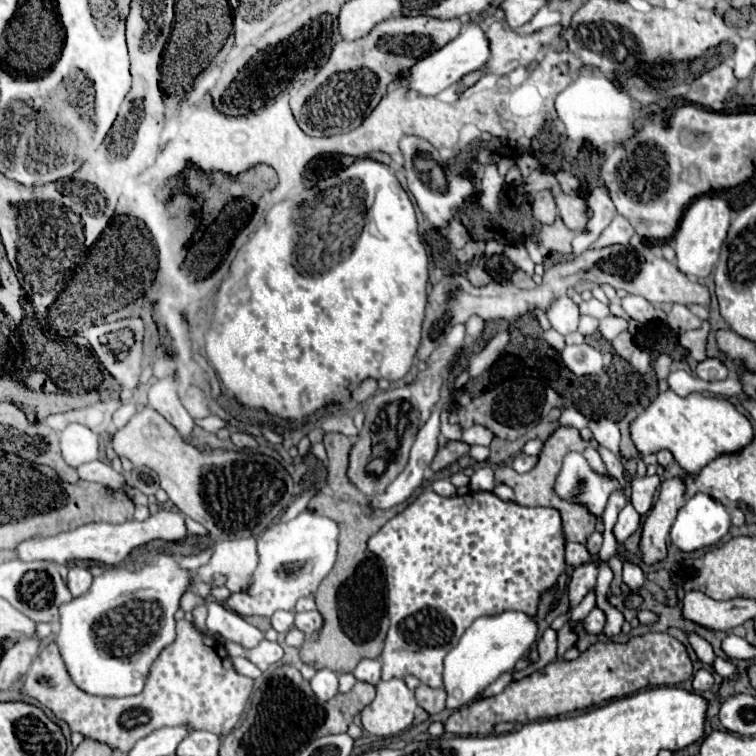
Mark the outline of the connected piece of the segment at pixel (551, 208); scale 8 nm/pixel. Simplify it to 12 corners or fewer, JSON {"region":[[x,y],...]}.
{"region":[[552,191],[536,193],[532,201],[534,219],[552,225],[558,207]]}

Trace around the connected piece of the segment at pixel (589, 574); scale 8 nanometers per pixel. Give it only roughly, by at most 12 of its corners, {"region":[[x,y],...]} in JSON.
{"region":[[598,565],[574,569],[567,595],[574,608],[596,585]]}

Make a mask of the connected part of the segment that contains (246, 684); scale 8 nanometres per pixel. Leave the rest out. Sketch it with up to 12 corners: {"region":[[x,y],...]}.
{"region":[[176,621],[142,693],[96,697],[64,677],[50,709],[122,753],[160,727],[228,735],[254,681],[224,645]]}

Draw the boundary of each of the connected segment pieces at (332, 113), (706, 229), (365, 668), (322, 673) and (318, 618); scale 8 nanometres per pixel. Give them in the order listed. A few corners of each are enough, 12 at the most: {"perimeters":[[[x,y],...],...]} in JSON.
{"perimeters":[[[460,19],[378,23],[338,41],[290,99],[310,137],[352,131]],[[722,195],[686,209],[672,245],[682,273],[710,275],[732,207]],[[362,659],[354,669],[358,681],[376,685],[380,661]],[[320,669],[310,679],[318,699],[338,693],[338,675]],[[318,611],[296,613],[294,627],[306,637],[322,629]]]}

